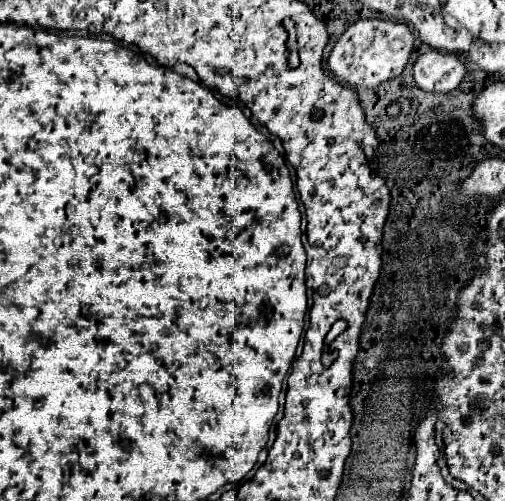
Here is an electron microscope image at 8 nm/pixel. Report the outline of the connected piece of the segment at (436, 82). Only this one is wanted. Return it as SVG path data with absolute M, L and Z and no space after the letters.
M434 49L422 53L412 67L412 77L424 91L452 91L460 85L464 73L466 67L456 55Z

